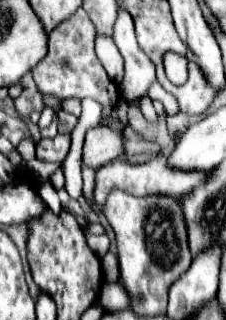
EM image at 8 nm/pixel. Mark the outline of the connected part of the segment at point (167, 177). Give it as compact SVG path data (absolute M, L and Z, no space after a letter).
M157 153L153 159L149 159L147 163L139 163L139 165L131 165L127 161L115 159L103 167L99 167L95 171L95 191L93 191L95 201L107 199L107 193L111 189L121 189L121 191L127 191L129 195L137 195L137 197L145 197L147 193L169 193L169 197L179 197L179 195L191 193L193 189L197 189L199 185L203 185L207 181L209 173L181 171L181 169L169 167L167 157L169 157L169 153Z

